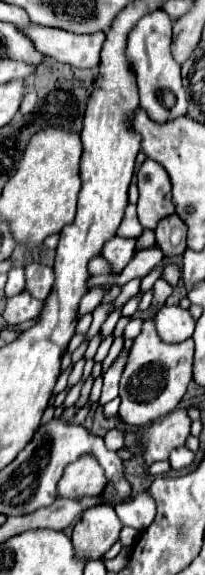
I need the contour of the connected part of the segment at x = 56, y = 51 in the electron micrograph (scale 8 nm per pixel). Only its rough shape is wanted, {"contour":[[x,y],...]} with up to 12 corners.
{"contour":[[21,28],[35,48],[77,68],[97,68],[103,32]]}

